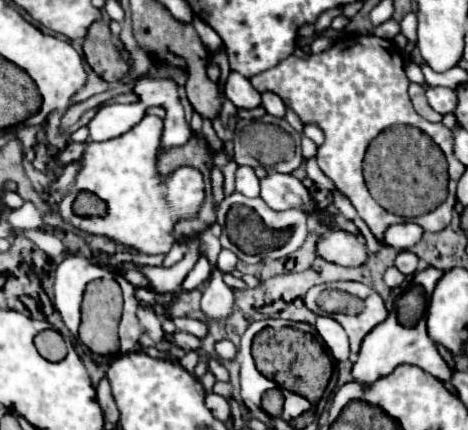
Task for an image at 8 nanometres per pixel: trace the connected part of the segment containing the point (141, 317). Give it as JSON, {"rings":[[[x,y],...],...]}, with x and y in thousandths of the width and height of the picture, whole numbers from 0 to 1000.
{"rings":[[[299,714],[299,719],[295,719],[295,747],[299,747],[299,756],[308,760],[308,770],[316,774],[316,784],[329,788],[333,798],[355,788],[355,774],[350,774],[350,765],[346,765],[346,756],[342,756],[342,742],[338,742],[321,719]]]}

